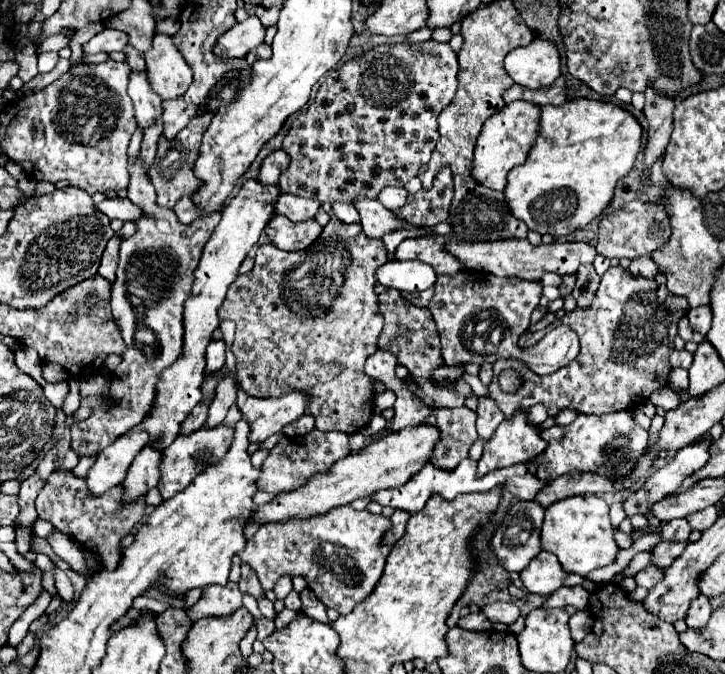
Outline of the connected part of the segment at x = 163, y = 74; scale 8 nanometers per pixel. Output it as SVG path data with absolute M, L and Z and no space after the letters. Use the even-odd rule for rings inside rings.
M155 34L153 50L145 52L149 86L161 100L173 100L191 86L191 70L167 34Z

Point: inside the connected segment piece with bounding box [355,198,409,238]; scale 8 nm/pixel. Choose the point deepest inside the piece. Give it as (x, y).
(377, 221)

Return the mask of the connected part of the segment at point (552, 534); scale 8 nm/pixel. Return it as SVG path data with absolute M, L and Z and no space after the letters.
M595 494L563 498L549 506L541 528L543 550L553 552L565 572L587 576L595 568L603 568L615 562L619 546L615 542L615 526L609 520L609 506Z

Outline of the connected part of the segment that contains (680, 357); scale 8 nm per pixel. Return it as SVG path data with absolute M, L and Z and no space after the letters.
M673 350L671 354L671 366L673 368L685 368L689 370L689 366L693 364L693 354L689 350Z

